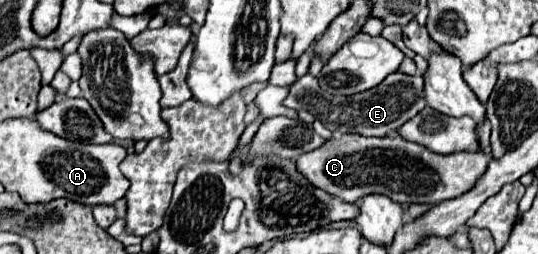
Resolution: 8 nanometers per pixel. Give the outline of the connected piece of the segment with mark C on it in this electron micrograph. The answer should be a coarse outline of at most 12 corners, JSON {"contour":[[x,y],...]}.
{"contour":[[343,135],[299,171],[347,203],[441,203],[493,157]]}

